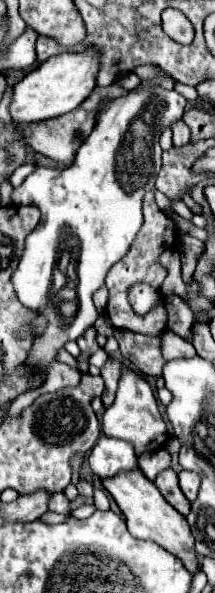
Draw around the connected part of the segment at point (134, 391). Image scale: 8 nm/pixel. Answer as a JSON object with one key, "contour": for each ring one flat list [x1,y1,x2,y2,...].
{"contour":[[122,366,122,376,120,376,120,386,118,386,118,394,116,400,110,408,106,408,104,416,102,416,102,432,106,436,112,438,120,438,126,440,134,446,136,454,144,454,148,450,148,446,152,442,168,442,168,432,166,432,166,424,162,420,162,414,158,410,154,392,150,388,150,384,136,374,134,370,130,370,128,366]]}

